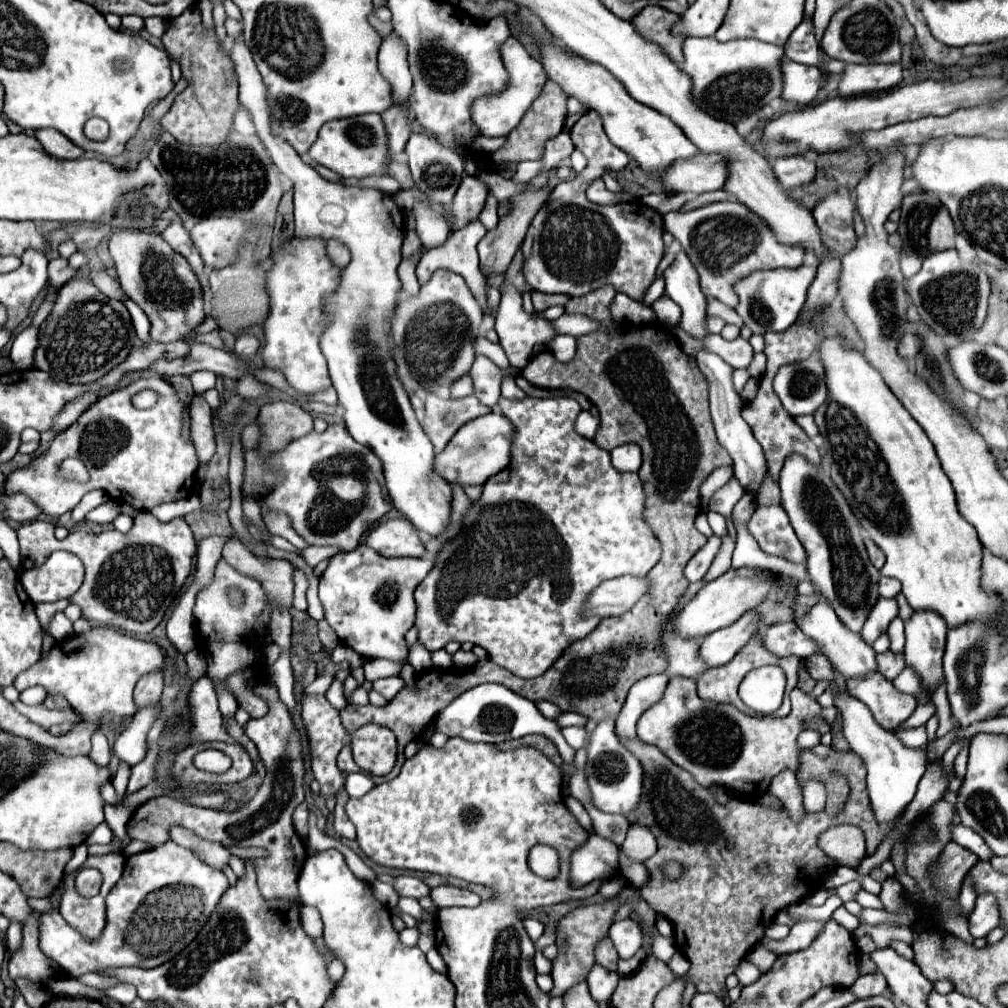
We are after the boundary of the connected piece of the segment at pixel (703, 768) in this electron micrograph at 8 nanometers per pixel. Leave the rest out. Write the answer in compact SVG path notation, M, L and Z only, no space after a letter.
M679 677L679 679L671 679L665 689L663 699L641 715L637 723L637 737L649 745L659 747L673 763L689 771L695 777L695 781L705 789L709 789L711 785L723 785L727 789L745 793L747 797L759 797L765 791L751 791L749 787L757 787L761 781L767 781L767 787L769 787L771 779L779 775L781 771L787 771L787 769L793 773L799 771L801 747L797 745L797 737L805 729L807 721L817 719L817 715L821 713L821 705L815 699L807 697L801 689L793 689L791 703L793 703L793 709L785 719L775 719L769 715L751 717L751 715L741 713L733 705L719 705L719 703L701 699L697 695L695 679Z

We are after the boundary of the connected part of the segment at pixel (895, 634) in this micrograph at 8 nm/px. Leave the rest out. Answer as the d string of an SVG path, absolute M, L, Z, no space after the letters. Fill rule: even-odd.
M899 617L893 619L893 623L887 629L887 635L889 635L889 641L891 641L893 653L903 653L903 645L905 645L905 625L903 625L903 621Z

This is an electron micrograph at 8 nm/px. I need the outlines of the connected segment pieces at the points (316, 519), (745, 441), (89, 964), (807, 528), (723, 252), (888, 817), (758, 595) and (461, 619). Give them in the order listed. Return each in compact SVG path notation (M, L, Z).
M329 425L325 433L311 431L309 435L291 441L283 451L275 453L269 459L269 465L275 469L283 469L285 481L277 485L269 495L265 495L263 503L271 509L287 513L293 521L293 527L311 545L337 545L345 547L345 551L351 551L359 545L361 535L393 507L385 489L381 461L373 451L359 445L343 425Z
M705 351L697 355L697 363L699 363L699 369L703 371L703 375L707 377L707 383L709 383L711 419L713 419L713 425L715 425L717 439L727 449L727 453L731 455L731 459L733 459L733 473L739 479L739 483L745 487L745 491L755 495L759 491L759 487L761 487L763 475L767 473L767 461L765 461L763 449L759 447L757 439L751 433L751 427L741 417L743 399L733 389L733 381L731 381L733 367L727 365L719 355L705 353Z
M167 841L125 859L121 879L107 895L107 925L99 939L89 941L79 935L55 907L41 913L39 947L73 977L113 967L159 967L197 937L227 887L229 881L219 869L203 863L193 851Z
M791 455L779 477L783 509L787 511L791 525L807 551L807 573L821 597L835 607L835 613L851 631L861 631L871 607L879 599L881 573L871 565L863 539L859 535L859 523L851 513L847 501L831 481L823 467L811 465L799 455Z
M721 201L689 213L671 211L663 215L663 221L665 229L679 239L683 251L695 265L705 297L715 297L731 309L735 309L739 303L733 291L737 279L745 279L751 275L751 271L759 269L795 269L803 263L805 253L801 247L785 247L777 243L771 229L741 203Z
M839 693L835 699L835 707L843 717L843 735L849 741L851 751L855 751L865 763L867 791L869 791L875 819L879 823L895 821L915 797L915 787L923 777L923 771L927 769L927 745L921 747L903 745L891 731L879 727L871 711L867 711L867 707L855 697L847 697L845 693Z
M741 567L741 569L729 569L727 573L723 573L719 579L707 583L697 597L687 603L683 607L681 613L677 613L671 623L675 625L675 629L679 631L681 637L685 639L701 639L717 629L723 629L731 623L735 623L735 619L739 619L743 613L755 609L757 605L761 605L769 591L773 589L773 585L777 585L777 579L773 573L767 571L759 571L759 569L751 569L751 567Z
M501 397L499 399L499 409L515 425L511 467L507 467L505 471L501 471L497 477L493 475L483 485L481 497L475 503L471 503L471 511L467 511L467 515L463 519L463 531L455 539L447 541L441 547L441 551L437 555L435 567L429 571L429 575L421 581L421 585L415 591L415 601L417 601L417 619L415 619L415 625L419 627L419 641L429 651L443 649L449 641L459 641L459 643L471 641L471 643L483 647L489 653L491 661L499 663L501 667L505 667L513 675L517 675L517 677L539 677L539 675L543 675L557 661L557 657L573 641L585 637L587 633L591 633L599 625L601 617L597 617L597 615L585 615L583 613L585 601L589 599L589 593L601 581L605 581L605 579L613 579L613 577L621 577L621 575L635 575L635 577L647 575L657 565L657 561L661 559L661 543L651 533L649 525L643 523L645 493L643 493L643 483L641 483L639 475L637 473L621 473L621 471L617 471L611 465L611 457L609 457L607 451L599 449L593 441L583 439L583 437L579 437L575 433L575 427L573 427L575 419L583 411L581 405L577 405L577 401L565 399L565 397L557 397L557 399L527 397L523 401L511 401L511 399Z

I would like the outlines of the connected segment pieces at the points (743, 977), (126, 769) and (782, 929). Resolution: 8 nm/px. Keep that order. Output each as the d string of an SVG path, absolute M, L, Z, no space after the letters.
M741 959L739 965L737 965L737 969L735 969L735 975L737 975L737 979L739 979L741 985L749 985L749 983L753 983L753 981L759 979L761 971L757 967L753 967L749 961Z
M119 763L117 772L112 779L111 783L117 791L117 795L123 795L127 789L127 781L129 781L129 775L131 775L131 767L127 763Z
M773 923L771 927L767 927L765 935L769 939L785 939L789 935L789 927L787 925L779 925L779 923Z

